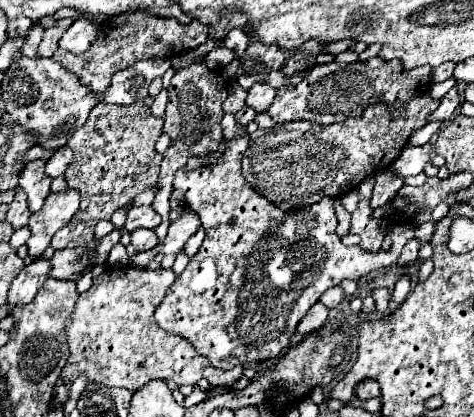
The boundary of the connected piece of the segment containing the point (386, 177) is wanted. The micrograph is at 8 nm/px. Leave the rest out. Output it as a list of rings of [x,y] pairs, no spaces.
[[[381,172],[381,174],[377,174],[375,180],[377,182],[373,188],[373,196],[371,196],[371,208],[379,208],[379,206],[391,202],[397,196],[399,188],[403,186],[403,178],[395,176],[391,172]]]

